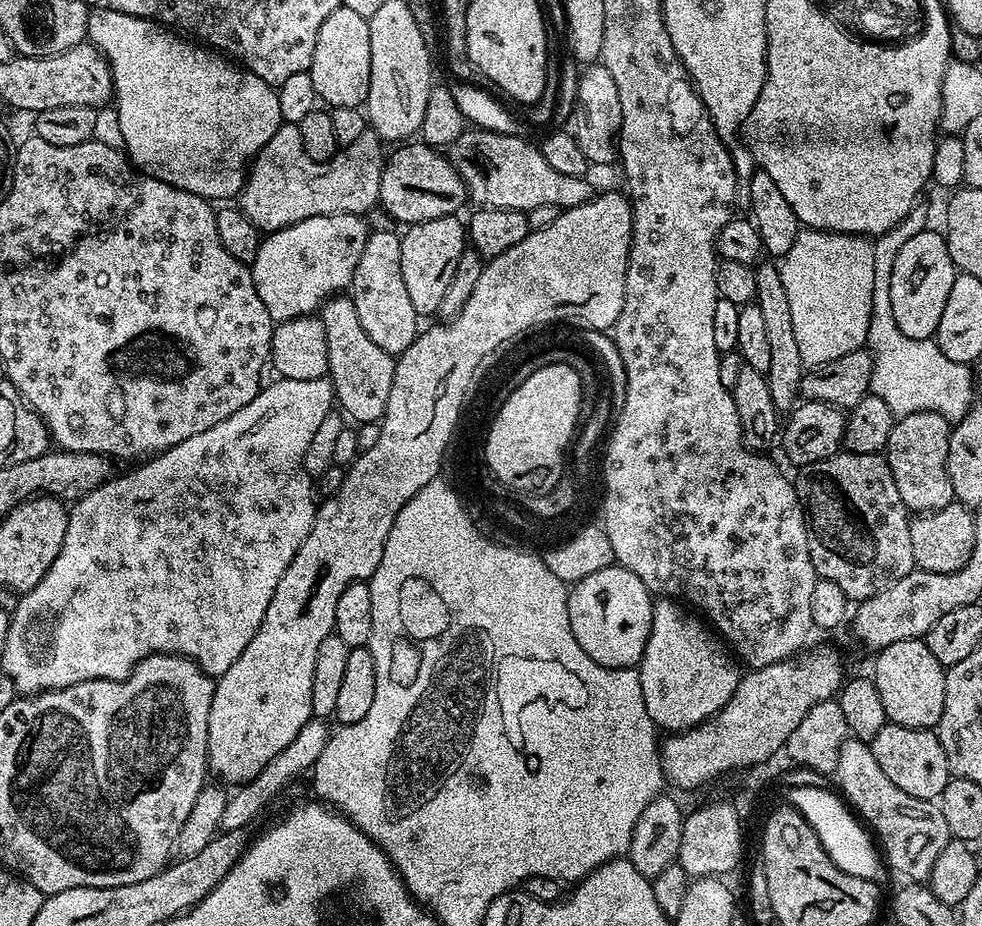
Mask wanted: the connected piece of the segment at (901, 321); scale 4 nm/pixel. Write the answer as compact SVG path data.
M932 231L914 234L914 238L904 243L898 258L894 258L894 270L890 274L890 310L898 330L906 334L906 338L930 340L935 337L946 298L950 298L950 286L954 286L958 274L956 264L950 258L945 233Z

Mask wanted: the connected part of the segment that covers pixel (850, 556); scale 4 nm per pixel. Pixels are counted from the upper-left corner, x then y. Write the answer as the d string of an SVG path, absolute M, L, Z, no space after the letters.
M841 450L836 455L803 465L794 476L796 493L804 507L808 522L810 562L817 577L836 583L848 595L849 601L859 602L889 588L898 578L906 578L916 568L914 550L910 550L910 513L894 486L894 474L887 459L879 452L858 454Z

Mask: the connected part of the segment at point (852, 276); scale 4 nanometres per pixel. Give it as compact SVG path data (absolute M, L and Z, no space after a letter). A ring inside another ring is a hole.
M804 228L796 235L794 246L790 246L778 267L782 286L786 286L786 298L790 301L798 354L802 354L805 366L834 362L834 358L842 358L842 354L850 354L867 345L874 298L874 243L867 235Z

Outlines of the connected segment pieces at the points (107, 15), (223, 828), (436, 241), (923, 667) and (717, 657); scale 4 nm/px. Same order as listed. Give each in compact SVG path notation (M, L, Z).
M107 6L93 7L89 11L87 39L106 57L108 69L112 72L114 107L118 114L118 123L124 139L122 148L128 159L148 176L158 178L162 182L186 190L190 194L198 194L209 202L228 202L231 201L228 200L231 196L232 199L239 197L240 189L244 187L246 173L252 161L256 159L256 155L262 150L262 146L266 146L266 142L270 142L270 138L274 138L274 134L281 126L279 91L273 85L266 83L262 78L258 78L254 73L248 71L247 68L237 66L231 59L221 55L219 51L209 50L207 47L201 46L199 43L157 24L154 20L144 20L141 16L122 14L118 10Z
M320 718L309 720L306 726L302 726L302 730L298 730L298 738L294 738L294 742L290 742L290 746L286 746L286 750L274 754L274 758L270 758L270 762L266 762L266 766L253 780L244 781L233 791L236 793L232 792L227 797L219 826L220 832L240 832L275 796L276 791L283 784L288 783L302 772L307 773L312 769L314 762L318 762L318 754L322 754L322 746L326 746L330 735L330 728L324 724L327 723Z
M443 216L413 224L408 233L400 236L402 246L402 279L410 293L410 302L414 305L417 317L436 316L442 306L442 297L450 287L450 278L458 267L458 258L462 258L466 247L466 228L459 224L456 216Z
M923 639L894 642L879 649L875 656L874 679L889 721L907 728L935 729L942 718L942 706L946 698L945 665L940 664L934 654L930 654Z
M672 598L657 599L652 605L650 638L638 665L646 714L657 729L672 734L710 719L730 702L738 686L742 672L735 663L725 641L695 611Z

